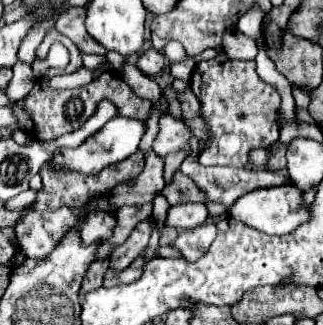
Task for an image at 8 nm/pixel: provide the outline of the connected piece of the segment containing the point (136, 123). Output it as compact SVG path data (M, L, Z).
M111 119L101 131L97 131L95 135L91 135L83 145L79 145L77 149L57 149L51 163L57 169L71 169L71 171L79 171L85 175L95 175L97 171L101 171L107 165L119 163L123 159L127 159L129 155L133 155L139 149L141 137L147 133L147 123L139 121L139 119Z

